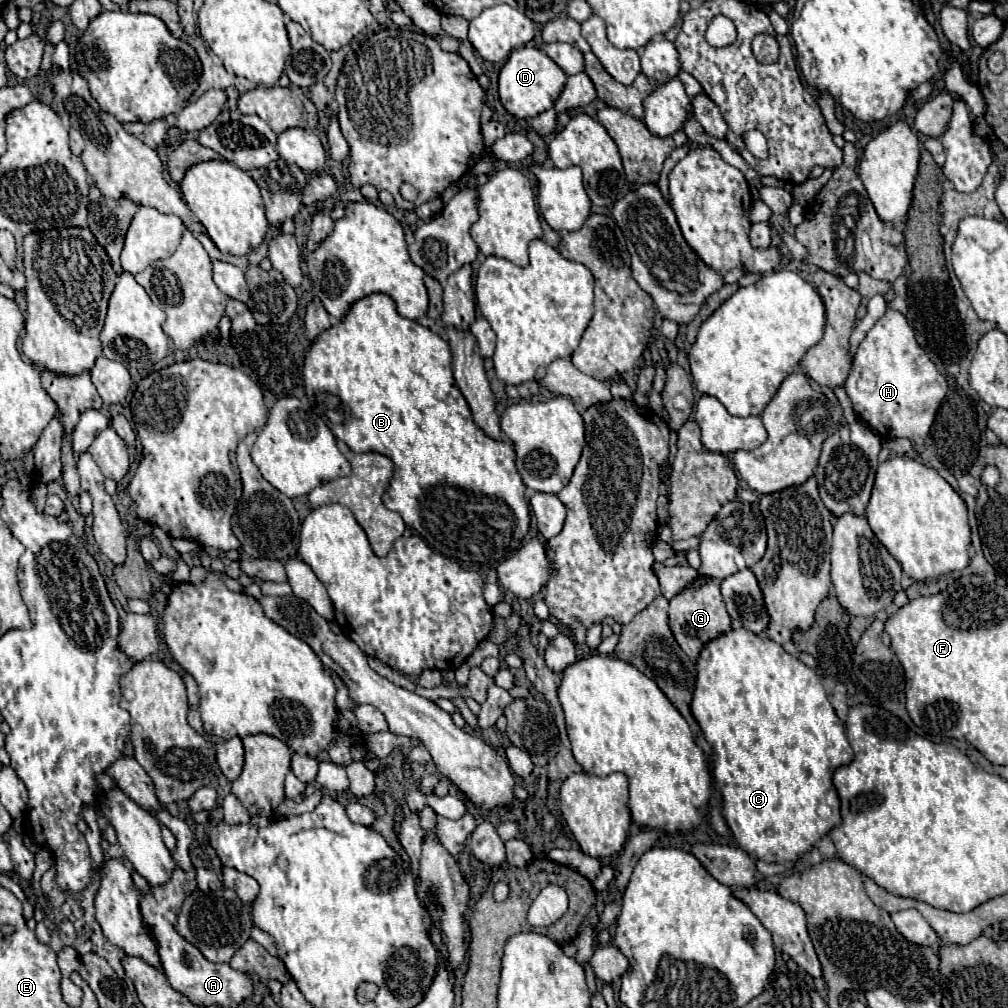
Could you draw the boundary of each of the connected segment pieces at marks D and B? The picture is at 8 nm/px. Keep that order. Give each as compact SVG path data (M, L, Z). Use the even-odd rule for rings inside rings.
M520 46L510 54L508 62L500 70L498 94L502 106L510 114L518 118L534 118L554 106L556 98L560 96L560 90L564 88L564 82L566 82L566 74L548 54L544 54L534 46Z
M372 294L366 296L362 300L358 300L352 310L346 314L346 318L338 324L332 326L330 330L326 330L322 336L318 336L312 346L306 352L306 360L304 360L304 388L306 388L306 396L310 400L312 410L326 422L326 426L334 432L334 436L342 442L346 442L354 452L378 452L388 456L394 462L394 476L392 482L388 486L388 490L382 496L382 502L388 510L398 512L402 516L402 520L406 522L406 526L414 528L434 550L438 550L440 554L448 556L448 558L456 558L462 562L502 562L504 558L508 558L510 554L514 554L524 536L530 530L530 506L528 506L528 498L524 496L524 482L516 470L516 452L514 446L508 440L494 440L488 434L484 434L482 428L478 428L474 424L470 406L466 402L466 398L462 396L462 392L458 390L456 382L454 382L454 374L452 374L452 350L448 346L446 340L442 340L438 334L434 334L430 328L420 326L414 320L402 318L396 312L394 300L386 294Z

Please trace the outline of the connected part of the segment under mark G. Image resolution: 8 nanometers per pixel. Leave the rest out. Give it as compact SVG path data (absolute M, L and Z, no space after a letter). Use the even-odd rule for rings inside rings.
M698 576L696 582L692 582L692 586L688 586L686 590L682 590L680 594L676 594L670 600L668 614L670 614L670 628L672 628L676 642L688 654L688 658L692 658L694 662L698 660L700 650L712 638L718 638L720 634L726 634L732 628L732 620L726 612L726 606L724 606L722 594L720 594L720 586L712 578L704 578L704 576Z

